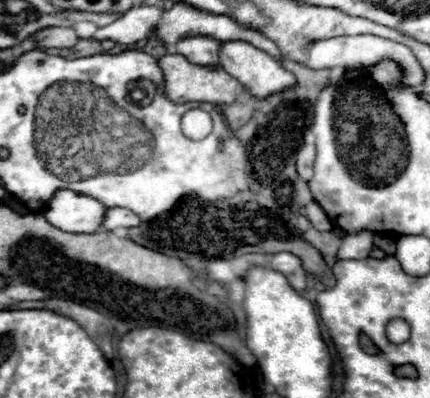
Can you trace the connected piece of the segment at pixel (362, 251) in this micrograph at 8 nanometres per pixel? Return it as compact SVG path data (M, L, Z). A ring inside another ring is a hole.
M370 231L347 234L341 241L337 260L366 259L374 247L372 241L374 241L374 233L370 233Z

